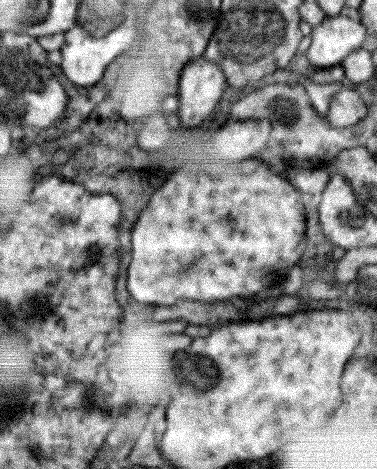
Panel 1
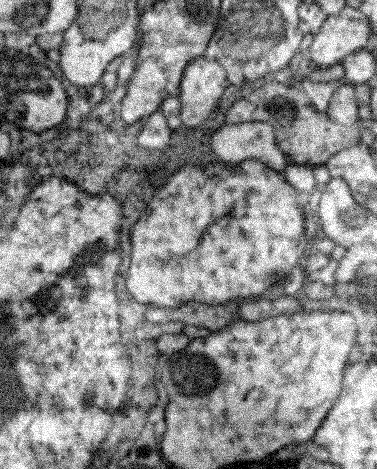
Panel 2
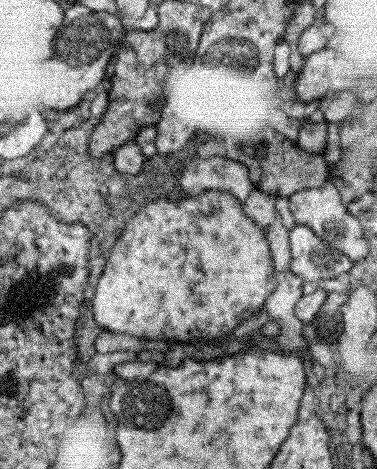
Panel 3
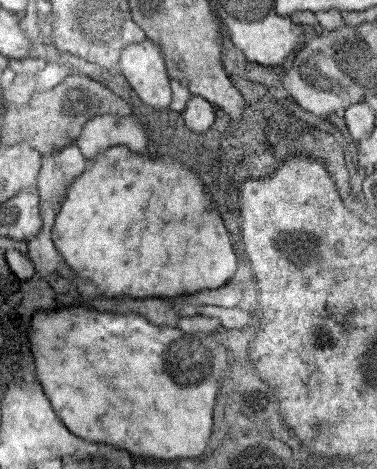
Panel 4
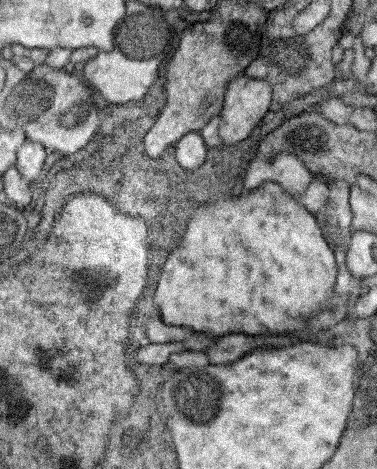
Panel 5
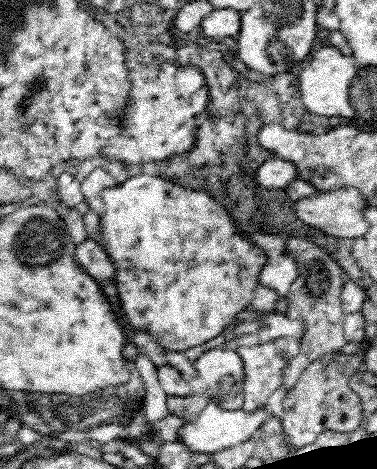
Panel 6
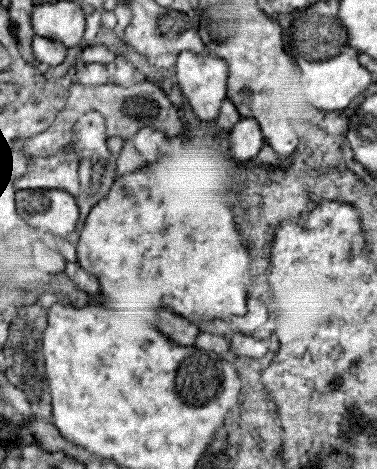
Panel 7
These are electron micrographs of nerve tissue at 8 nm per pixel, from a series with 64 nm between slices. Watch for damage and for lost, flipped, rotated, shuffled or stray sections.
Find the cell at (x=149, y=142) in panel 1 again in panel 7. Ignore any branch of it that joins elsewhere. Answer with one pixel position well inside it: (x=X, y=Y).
(x=245, y=140)

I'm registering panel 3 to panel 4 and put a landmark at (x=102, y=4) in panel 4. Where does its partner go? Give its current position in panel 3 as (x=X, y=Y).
(x=223, y=48)

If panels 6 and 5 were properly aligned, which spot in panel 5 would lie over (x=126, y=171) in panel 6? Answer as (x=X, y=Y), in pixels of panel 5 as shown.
(x=149, y=295)

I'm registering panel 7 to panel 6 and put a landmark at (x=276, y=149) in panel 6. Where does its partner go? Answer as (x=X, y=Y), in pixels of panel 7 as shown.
(x=271, y=137)

